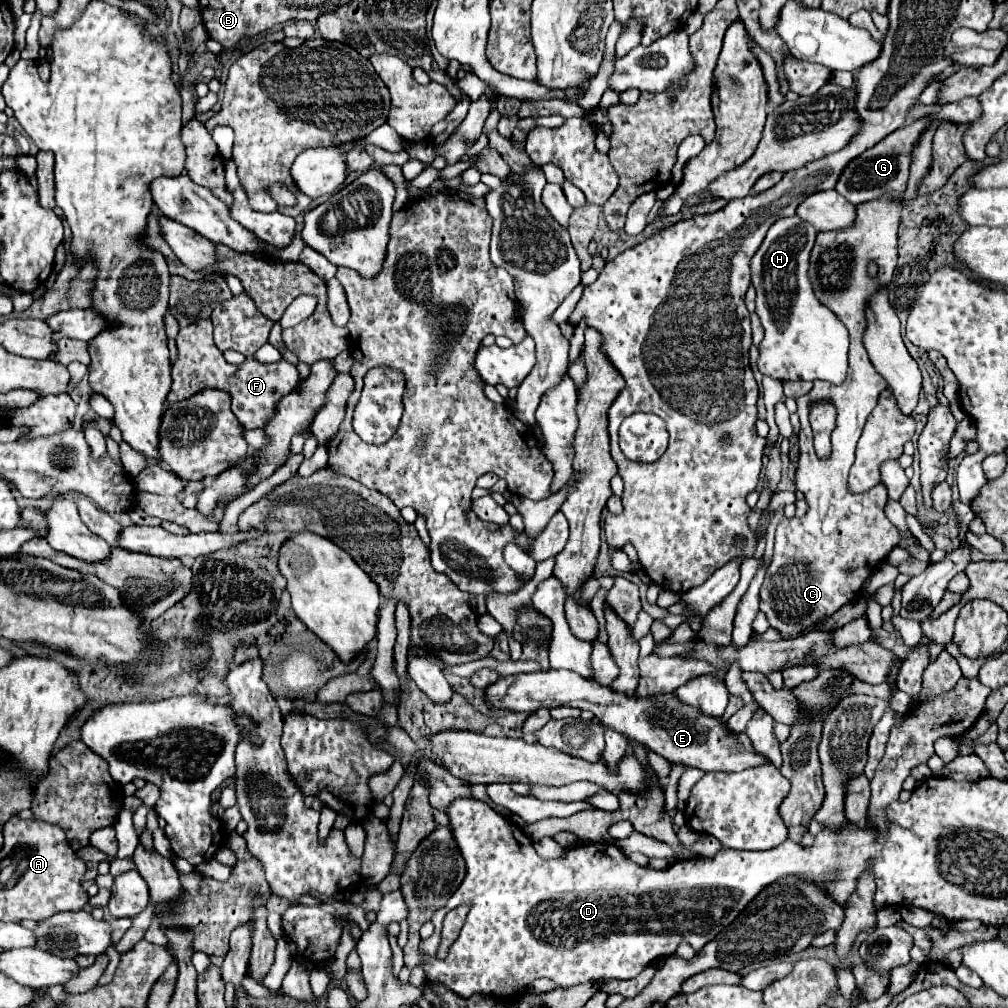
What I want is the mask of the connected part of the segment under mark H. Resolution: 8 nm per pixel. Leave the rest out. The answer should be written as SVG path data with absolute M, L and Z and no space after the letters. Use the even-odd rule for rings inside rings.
M801 218L777 220L751 260L753 286L757 290L757 314L765 338L759 344L759 370L779 380L827 380L841 384L847 376L849 332L839 318L813 294L807 278L809 254L817 230Z

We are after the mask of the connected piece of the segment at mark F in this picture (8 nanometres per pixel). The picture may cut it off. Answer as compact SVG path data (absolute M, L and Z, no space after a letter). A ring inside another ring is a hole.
M199 320L187 328L181 328L176 338L176 346L179 348L179 358L171 366L173 388L167 400L177 402L179 398L187 398L203 388L225 390L231 394L233 414L245 428L263 428L267 416L271 416L271 410L275 408L275 402L283 394L291 392L299 380L297 368L287 360L279 360L275 364L261 364L255 358L249 358L239 366L229 364L213 342L213 324L209 320Z

